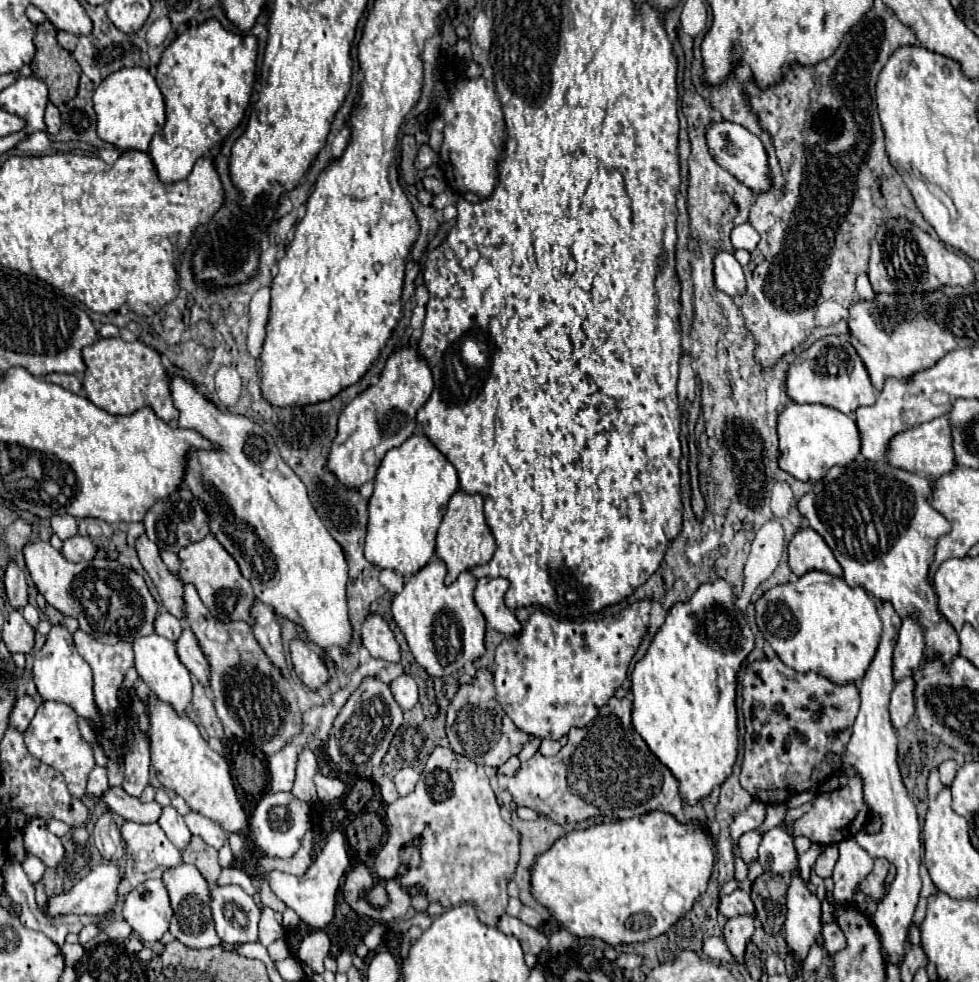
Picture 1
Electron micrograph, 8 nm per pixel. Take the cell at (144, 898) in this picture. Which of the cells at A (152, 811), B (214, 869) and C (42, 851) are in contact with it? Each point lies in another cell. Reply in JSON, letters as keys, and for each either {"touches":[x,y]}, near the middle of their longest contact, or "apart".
{"A":"apart","B":"apart","C":"apart"}

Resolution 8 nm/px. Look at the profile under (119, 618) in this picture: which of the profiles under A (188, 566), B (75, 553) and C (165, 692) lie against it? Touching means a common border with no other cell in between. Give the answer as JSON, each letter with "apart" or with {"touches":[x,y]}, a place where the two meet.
{"A":"apart","B":{"touches":[73,561]},"C":{"touches":[142,636]}}

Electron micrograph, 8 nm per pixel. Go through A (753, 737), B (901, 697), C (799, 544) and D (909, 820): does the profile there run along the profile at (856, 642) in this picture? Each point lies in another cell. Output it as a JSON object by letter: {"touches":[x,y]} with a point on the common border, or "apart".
{"A":{"touches":[813,671]},"B":"apart","C":{"touches":[822,571]},"D":{"touches":[877,645]}}

